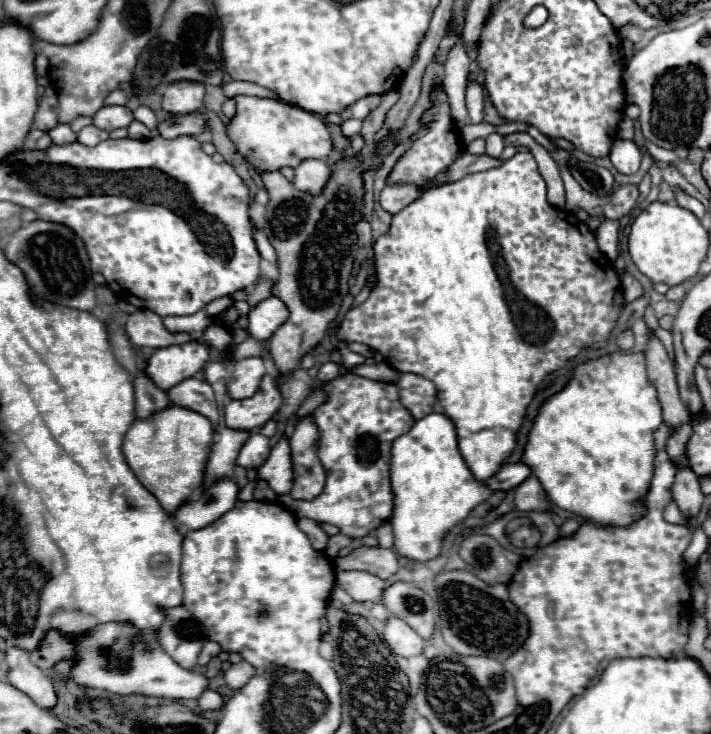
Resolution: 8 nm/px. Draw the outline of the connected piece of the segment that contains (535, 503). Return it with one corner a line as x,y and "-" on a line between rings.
530,475
524,483
516,487
514,503
518,511
540,511
540,509
544,511
550,507
550,501
544,489
542,489
542,501
540,501
540,481
534,475

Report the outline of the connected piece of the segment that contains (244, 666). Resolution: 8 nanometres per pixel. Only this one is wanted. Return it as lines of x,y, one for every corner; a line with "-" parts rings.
240,661
238,665
232,665
226,673
224,673
224,679
226,679
226,685
232,689
232,691
238,691
240,687
246,685
246,681
254,675
254,667
248,665
246,661

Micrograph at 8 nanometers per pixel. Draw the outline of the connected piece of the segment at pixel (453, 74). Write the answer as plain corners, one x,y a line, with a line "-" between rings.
454,45
444,63
444,89
450,101
452,119
458,127
470,123
466,103
464,103
468,73
470,73
470,55
464,45

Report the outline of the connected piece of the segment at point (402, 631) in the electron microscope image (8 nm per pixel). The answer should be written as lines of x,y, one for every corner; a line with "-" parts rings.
390,617
384,629
384,641
392,647
392,651
400,657
416,657
422,655
426,641
420,639
402,619

